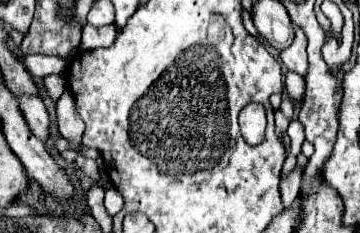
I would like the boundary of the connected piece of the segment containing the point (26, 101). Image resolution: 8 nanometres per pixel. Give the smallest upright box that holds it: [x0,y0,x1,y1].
[16,95,50,141]

